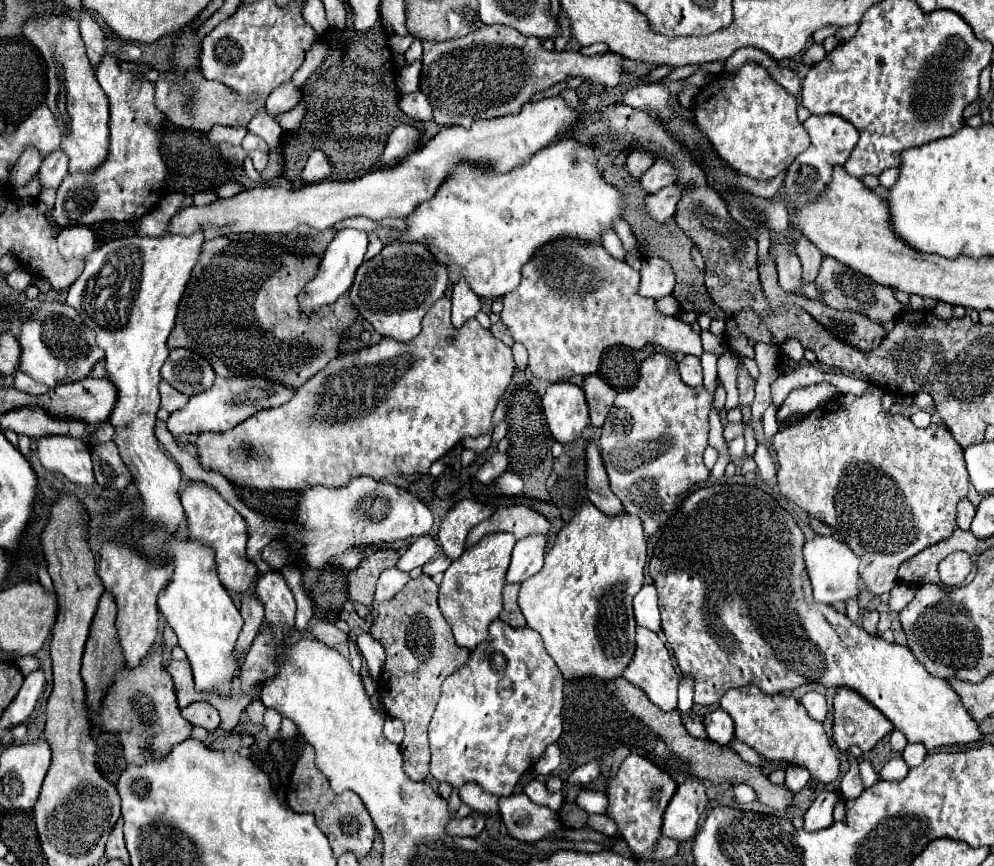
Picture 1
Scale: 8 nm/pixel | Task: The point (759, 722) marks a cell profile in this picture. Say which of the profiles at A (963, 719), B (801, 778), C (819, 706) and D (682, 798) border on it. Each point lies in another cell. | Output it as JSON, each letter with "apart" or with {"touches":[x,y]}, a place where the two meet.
{"A":{"touches":[755,686]},"B":{"touches":[802,766]},"C":{"touches":[807,712]},"D":"apart"}

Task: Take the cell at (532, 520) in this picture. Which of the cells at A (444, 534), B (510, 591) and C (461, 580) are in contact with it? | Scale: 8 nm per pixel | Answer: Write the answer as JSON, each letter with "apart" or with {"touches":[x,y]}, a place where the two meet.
{"A":{"touches":[474,526]},"B":"apart","C":{"touches":[490,534]}}

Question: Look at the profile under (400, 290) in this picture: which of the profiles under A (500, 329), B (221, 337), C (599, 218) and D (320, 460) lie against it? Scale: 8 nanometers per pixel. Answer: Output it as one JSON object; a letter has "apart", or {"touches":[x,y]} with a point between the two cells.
{"A":"apart","B":{"touches":[353,304]},"C":{"touches":[431,250]},"D":{"touches":[420,325]}}

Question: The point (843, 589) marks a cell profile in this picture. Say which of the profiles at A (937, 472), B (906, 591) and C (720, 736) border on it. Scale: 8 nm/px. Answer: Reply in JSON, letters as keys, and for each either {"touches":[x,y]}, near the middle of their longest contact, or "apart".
{"A":{"touches":[856,555]},"B":"apart","C":"apart"}

